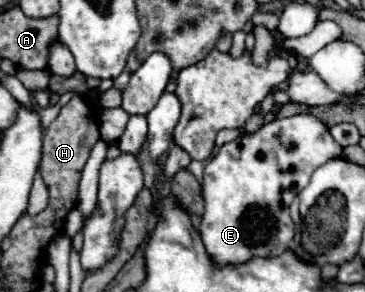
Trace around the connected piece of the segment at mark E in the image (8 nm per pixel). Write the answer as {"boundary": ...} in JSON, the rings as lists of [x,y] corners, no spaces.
{"boundary":[[[314,115],[274,119],[256,133],[224,143],[204,169],[202,195],[206,213],[200,235],[216,265],[244,263],[254,255],[282,255],[294,239],[290,203],[308,185],[318,165],[340,157],[342,147]]]}

